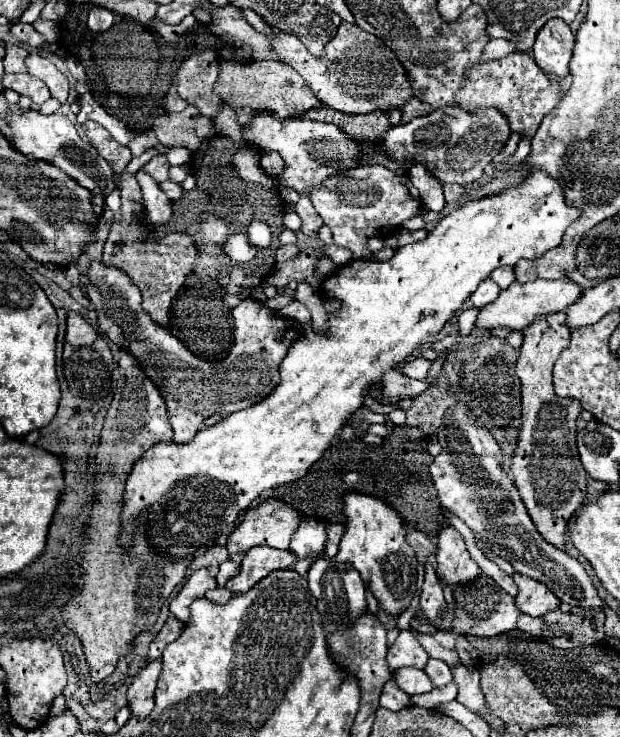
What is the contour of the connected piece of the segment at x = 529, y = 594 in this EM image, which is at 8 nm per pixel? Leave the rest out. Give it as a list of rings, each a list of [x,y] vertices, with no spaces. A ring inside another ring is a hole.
[[[513,573],[513,581],[519,587],[515,603],[521,609],[521,613],[531,617],[541,617],[547,611],[555,611],[561,605],[561,601],[549,591],[545,583],[529,579],[527,575],[521,573]]]

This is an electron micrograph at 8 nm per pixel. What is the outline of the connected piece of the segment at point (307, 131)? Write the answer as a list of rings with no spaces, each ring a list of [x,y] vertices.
[[[255,115],[253,123],[245,127],[243,137],[253,145],[261,145],[261,149],[275,149],[281,155],[285,163],[281,183],[293,187],[301,197],[301,201],[295,203],[295,213],[303,221],[301,231],[307,235],[315,235],[321,229],[323,219],[313,209],[303,191],[311,187],[311,183],[321,183],[323,179],[327,179],[327,175],[333,175],[335,171],[353,167],[357,153],[363,151],[363,145],[343,135],[343,131],[339,131],[339,127],[333,127],[331,123],[311,119],[275,119],[273,115]]]

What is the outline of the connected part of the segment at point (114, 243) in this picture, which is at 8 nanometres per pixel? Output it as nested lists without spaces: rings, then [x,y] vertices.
[[[135,179],[121,181],[121,211],[123,211],[123,223],[111,227],[109,239],[103,249],[103,263],[123,269],[131,277],[131,281],[139,287],[143,295],[143,309],[151,317],[155,317],[159,325],[167,327],[171,301],[177,295],[179,287],[183,285],[185,277],[189,275],[197,259],[197,249],[185,233],[169,233],[165,235],[163,241],[151,243],[149,227],[139,223],[139,219],[143,217],[143,199],[139,183]]]

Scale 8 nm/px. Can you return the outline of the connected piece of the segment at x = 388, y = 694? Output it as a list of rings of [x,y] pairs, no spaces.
[[[385,685],[383,687],[381,707],[389,709],[389,711],[399,711],[407,705],[411,705],[411,701],[409,701],[409,695],[405,691],[401,691],[397,685]]]

